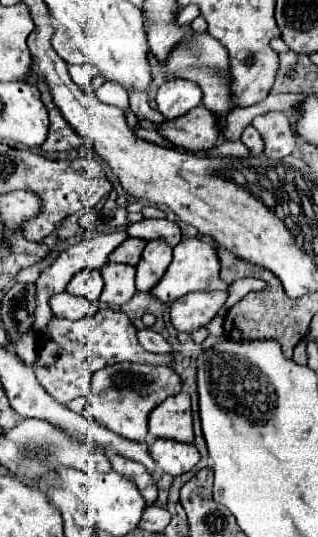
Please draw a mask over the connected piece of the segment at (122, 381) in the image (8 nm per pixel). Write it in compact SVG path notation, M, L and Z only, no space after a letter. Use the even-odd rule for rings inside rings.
M122 362L92 376L90 394L81 416L90 423L98 424L122 438L134 442L146 442L148 438L148 414L168 396L180 392L180 376L168 366L146 366Z

